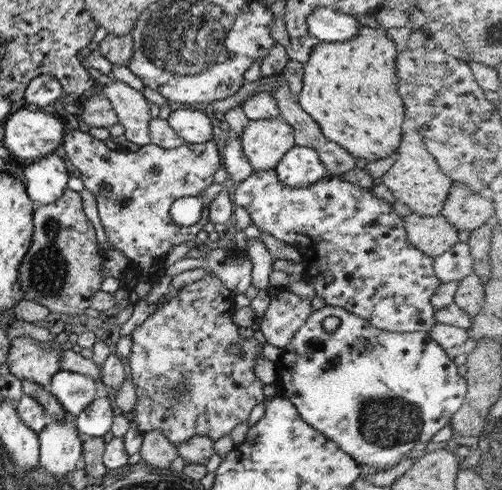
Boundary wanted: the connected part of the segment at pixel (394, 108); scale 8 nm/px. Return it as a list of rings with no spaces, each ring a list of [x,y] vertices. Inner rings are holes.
[[[359,25],[356,35],[348,41],[315,44],[303,64],[302,90],[296,97],[298,105],[319,126],[327,141],[336,143],[355,159],[380,160],[396,152],[401,144],[400,125],[404,115],[402,101],[394,91],[396,56],[396,47],[386,35],[385,28],[372,29]]]

